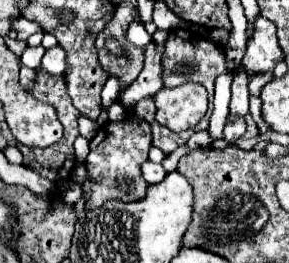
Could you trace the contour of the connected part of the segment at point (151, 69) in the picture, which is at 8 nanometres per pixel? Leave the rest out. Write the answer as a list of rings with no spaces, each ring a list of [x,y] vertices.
[[[151,41],[145,47],[145,65],[139,77],[119,93],[119,103],[127,109],[131,109],[139,99],[155,95],[163,87],[163,69],[161,69],[161,57],[163,57],[163,45],[157,45]]]

